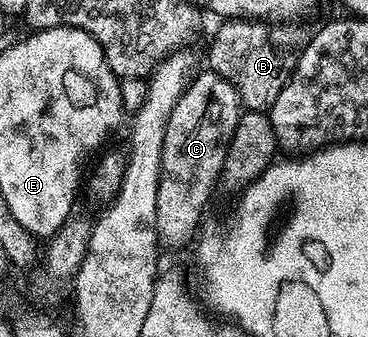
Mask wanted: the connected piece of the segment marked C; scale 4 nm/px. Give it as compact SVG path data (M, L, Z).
M204 70L178 98L166 122L156 206L156 239L168 248L180 248L197 235L196 227L212 196L216 179L221 179L242 105L234 85L214 71Z

